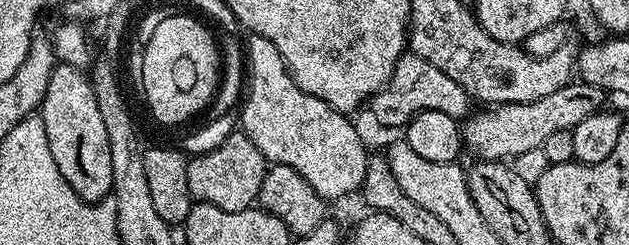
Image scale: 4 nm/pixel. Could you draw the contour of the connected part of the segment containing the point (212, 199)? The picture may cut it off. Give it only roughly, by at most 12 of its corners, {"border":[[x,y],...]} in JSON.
{"border":[[244,131],[189,157],[194,202],[254,208],[267,168]]}

